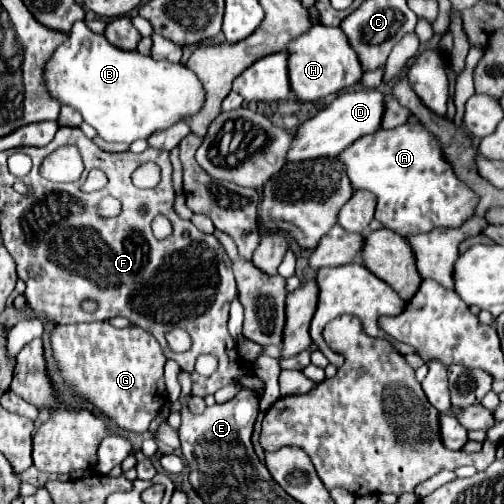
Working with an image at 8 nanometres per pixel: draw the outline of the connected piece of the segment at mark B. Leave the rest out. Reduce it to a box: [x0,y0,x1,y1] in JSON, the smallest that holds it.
[43,22,203,144]

